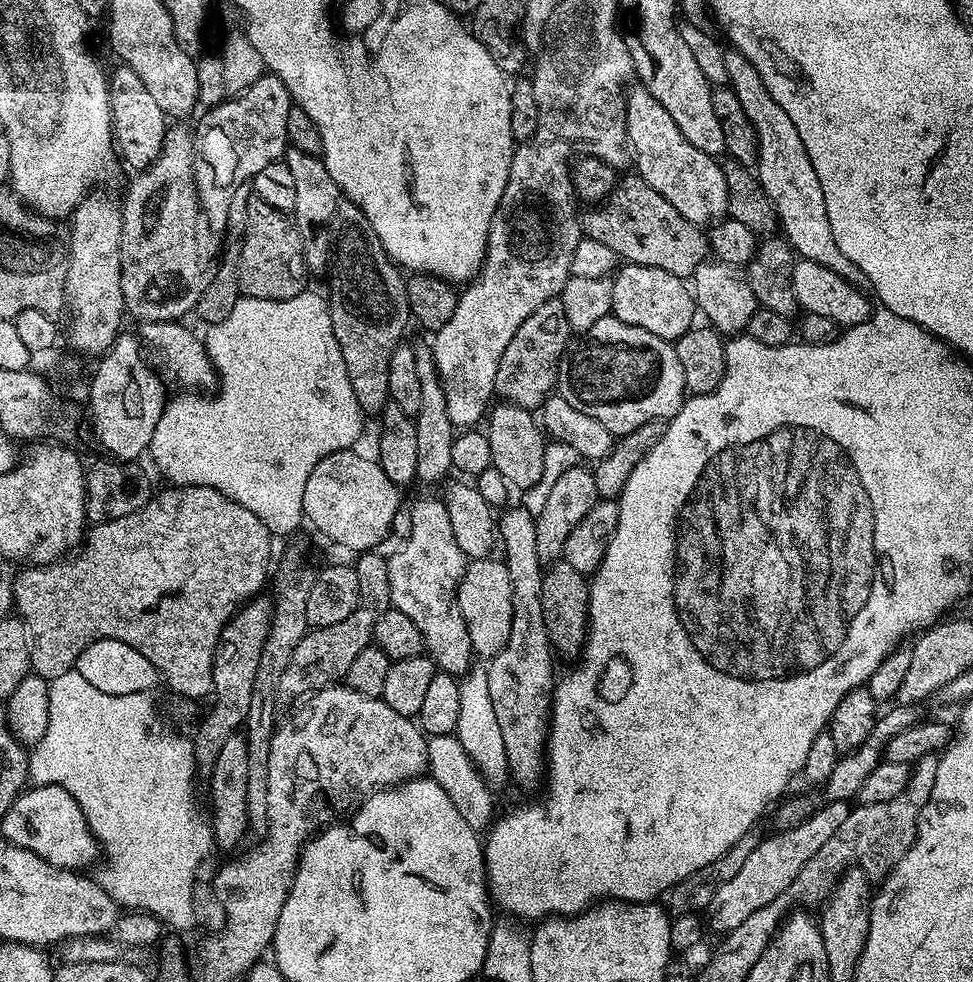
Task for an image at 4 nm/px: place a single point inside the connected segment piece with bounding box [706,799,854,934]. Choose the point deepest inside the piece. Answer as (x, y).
(771, 868)

